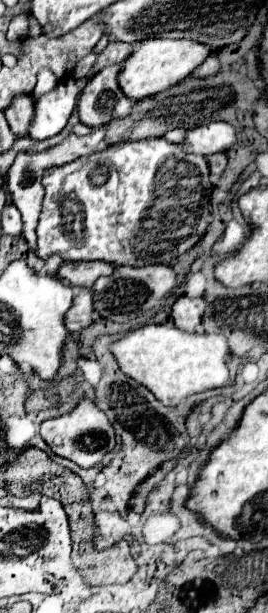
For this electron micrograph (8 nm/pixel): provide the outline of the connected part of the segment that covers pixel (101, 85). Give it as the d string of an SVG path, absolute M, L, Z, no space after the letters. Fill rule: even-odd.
M120 65L106 67L88 79L86 87L80 93L76 111L84 125L96 127L106 125L112 119L124 117L136 105L136 101L126 99L118 87Z

